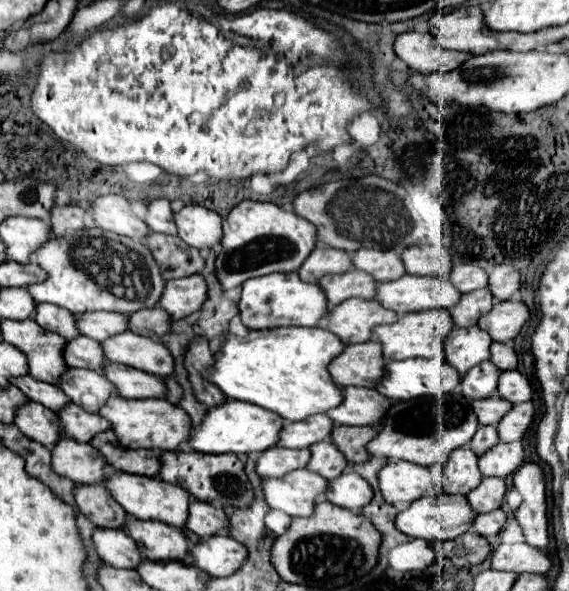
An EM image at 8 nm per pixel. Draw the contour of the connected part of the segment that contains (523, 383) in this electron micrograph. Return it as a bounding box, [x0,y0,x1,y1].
[498,371,532,403]

